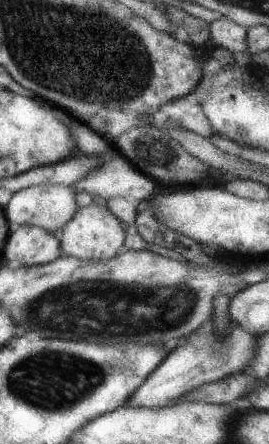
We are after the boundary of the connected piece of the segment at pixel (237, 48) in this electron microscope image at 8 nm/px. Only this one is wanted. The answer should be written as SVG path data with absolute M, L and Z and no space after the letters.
M226 17L209 23L209 38L215 46L230 52L245 52L247 48L246 29Z

